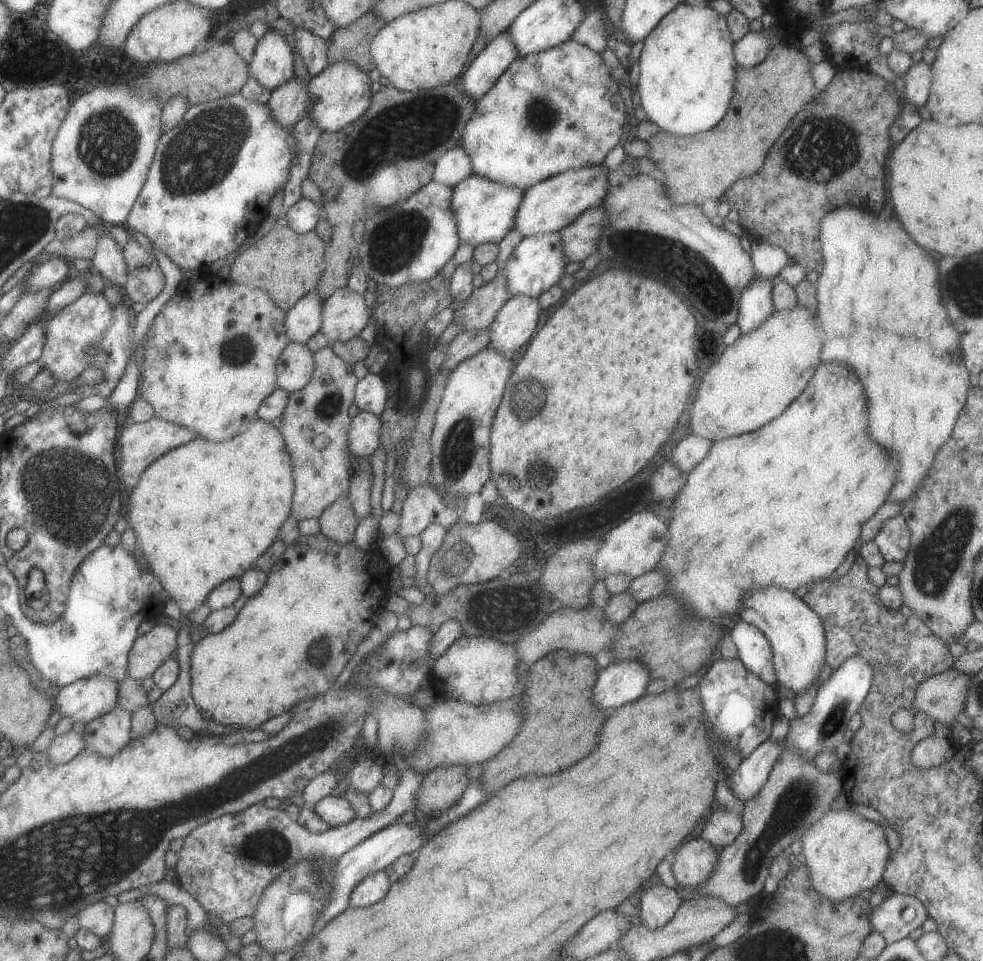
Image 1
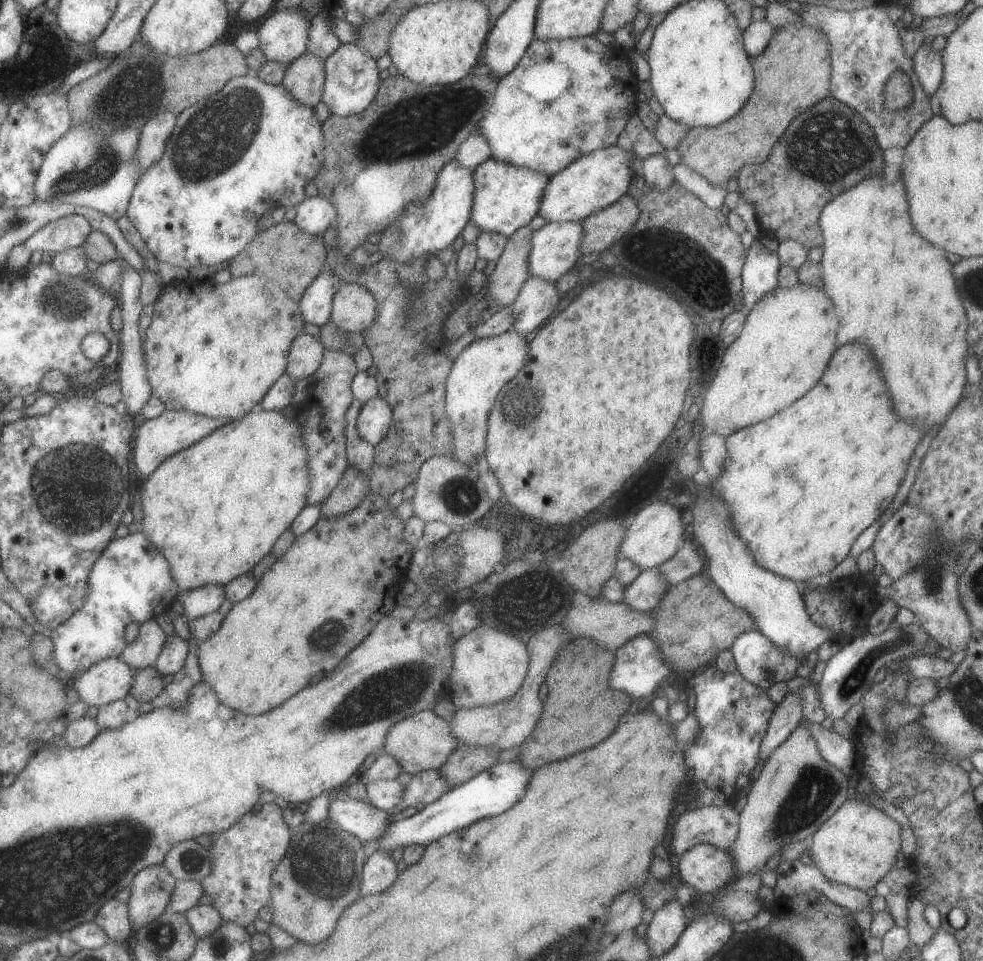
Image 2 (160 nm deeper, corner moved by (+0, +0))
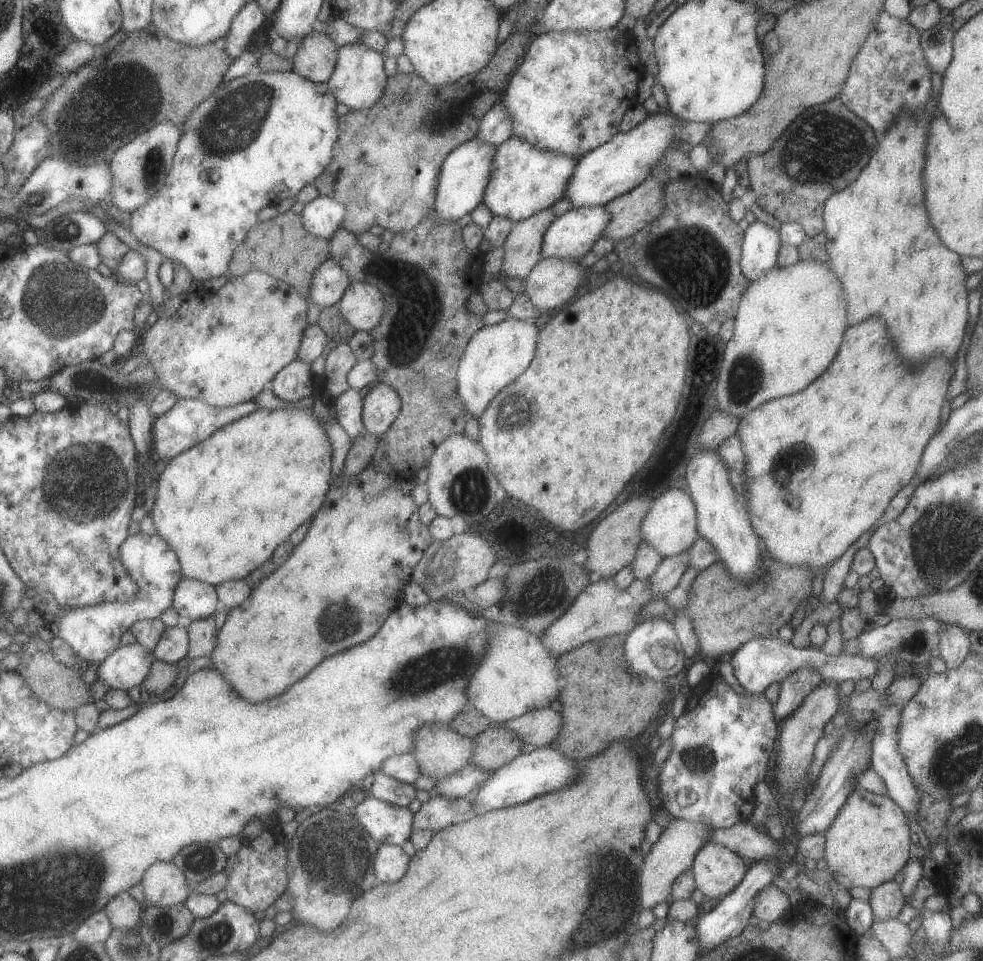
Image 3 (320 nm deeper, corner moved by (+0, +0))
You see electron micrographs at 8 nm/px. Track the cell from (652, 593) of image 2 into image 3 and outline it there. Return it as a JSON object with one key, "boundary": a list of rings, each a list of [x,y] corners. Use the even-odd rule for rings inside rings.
{"boundary":[[[687,551],[680,552],[670,557],[665,557],[657,570],[649,575],[647,579],[648,587],[655,596],[665,596],[667,592],[677,586],[681,574],[688,567],[689,553]]]}

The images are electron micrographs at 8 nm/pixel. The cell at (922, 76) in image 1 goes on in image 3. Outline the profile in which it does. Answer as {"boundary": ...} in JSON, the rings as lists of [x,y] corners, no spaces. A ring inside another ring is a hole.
{"boundary":[[[950,24],[933,25],[920,32],[920,43],[924,60],[928,62],[930,70],[943,74],[952,57],[952,38],[955,31]]]}

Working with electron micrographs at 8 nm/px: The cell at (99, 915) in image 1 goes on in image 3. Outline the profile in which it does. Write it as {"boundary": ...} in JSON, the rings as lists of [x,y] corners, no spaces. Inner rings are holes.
{"boundary":[[[128,891],[118,894],[105,910],[115,929],[135,929],[143,922],[145,905],[137,902]]]}

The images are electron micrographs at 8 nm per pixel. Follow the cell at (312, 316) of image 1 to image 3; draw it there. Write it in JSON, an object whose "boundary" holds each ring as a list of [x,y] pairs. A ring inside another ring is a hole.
{"boundary":[[[331,256],[314,271],[307,302],[314,302],[319,310],[338,302],[347,288],[349,278],[344,268]]]}

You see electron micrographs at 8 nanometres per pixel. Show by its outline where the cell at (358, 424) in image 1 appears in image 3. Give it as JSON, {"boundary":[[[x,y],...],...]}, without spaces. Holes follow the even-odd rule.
{"boundary":[[[377,382],[362,398],[362,423],[364,430],[377,438],[388,433],[390,424],[398,417],[405,399],[387,383]]]}

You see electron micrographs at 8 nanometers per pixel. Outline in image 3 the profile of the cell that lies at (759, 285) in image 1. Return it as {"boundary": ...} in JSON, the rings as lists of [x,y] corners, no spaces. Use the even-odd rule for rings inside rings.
{"boundary":[[[758,218],[749,223],[741,235],[740,271],[751,282],[766,273],[766,270],[777,266],[777,253],[782,242],[778,229]]]}

